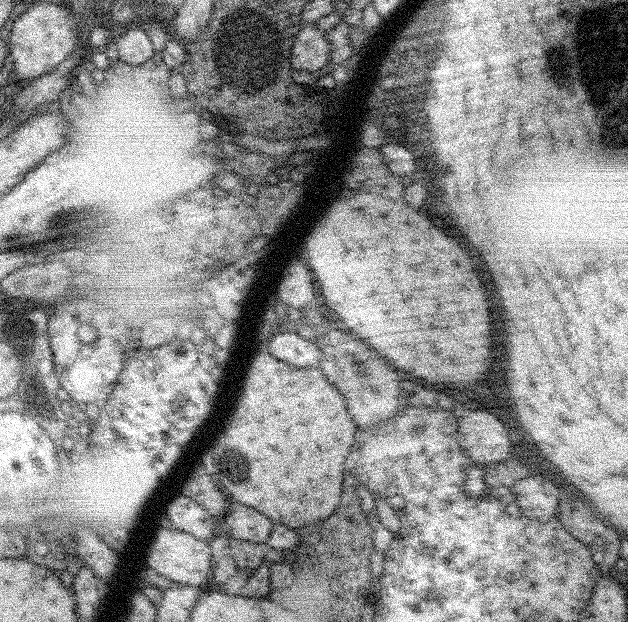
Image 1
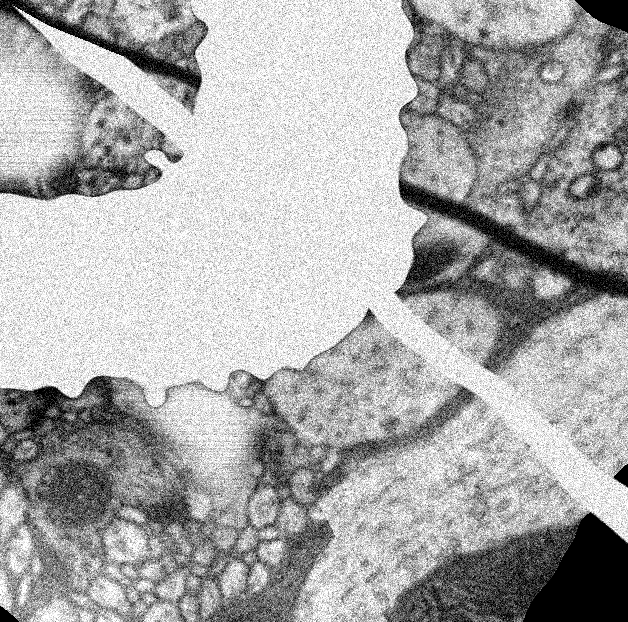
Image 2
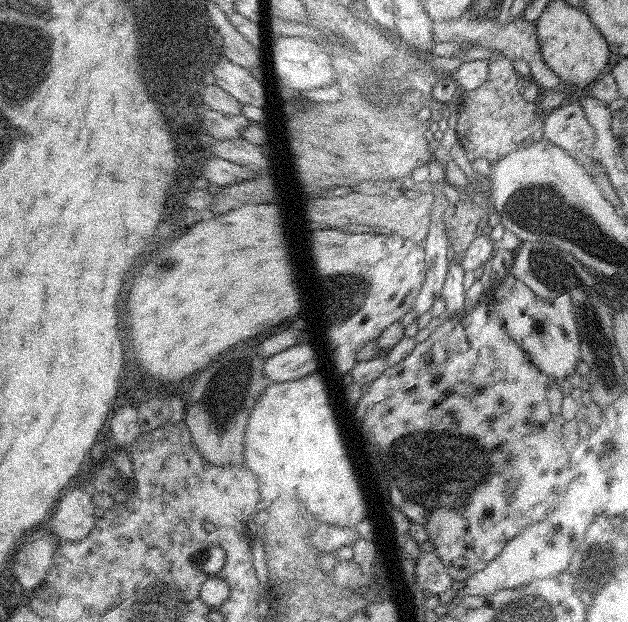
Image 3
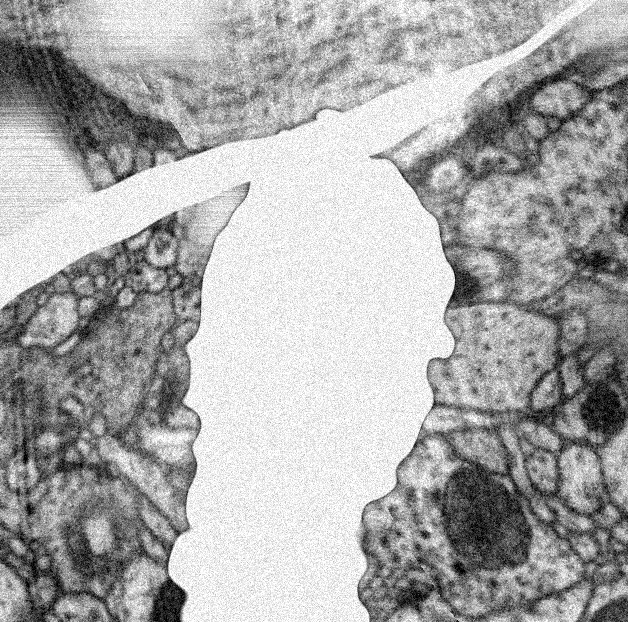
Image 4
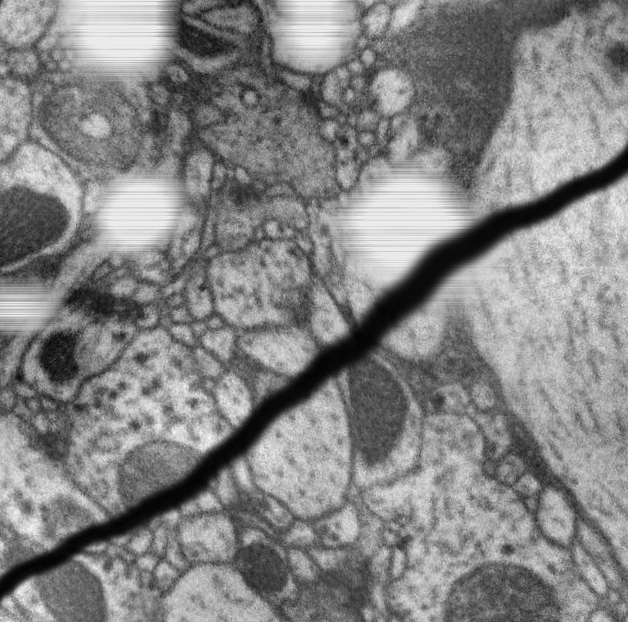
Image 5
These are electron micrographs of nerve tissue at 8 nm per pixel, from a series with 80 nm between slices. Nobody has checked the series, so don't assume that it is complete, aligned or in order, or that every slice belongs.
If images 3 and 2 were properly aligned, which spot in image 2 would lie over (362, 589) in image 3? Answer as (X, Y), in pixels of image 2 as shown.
(471, 56)

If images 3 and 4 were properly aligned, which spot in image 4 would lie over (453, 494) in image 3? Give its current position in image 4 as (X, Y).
(504, 538)

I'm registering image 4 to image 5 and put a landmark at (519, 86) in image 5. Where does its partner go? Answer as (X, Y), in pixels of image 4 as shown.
(51, 35)

